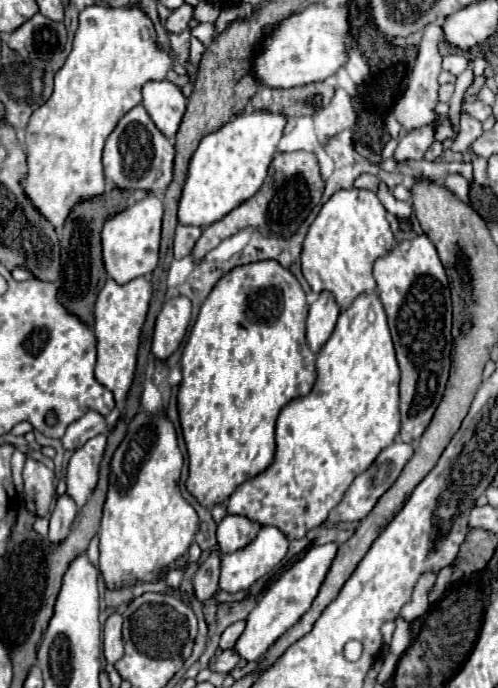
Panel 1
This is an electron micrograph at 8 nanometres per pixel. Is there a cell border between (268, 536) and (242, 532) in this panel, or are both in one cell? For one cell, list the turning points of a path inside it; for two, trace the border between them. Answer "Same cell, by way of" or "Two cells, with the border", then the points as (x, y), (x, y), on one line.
Two cells, with the border (222, 554), (234, 553), (237, 549), (245, 548), (245, 545), (249, 545), (257, 537), (257, 533), (259, 533), (262, 526)

